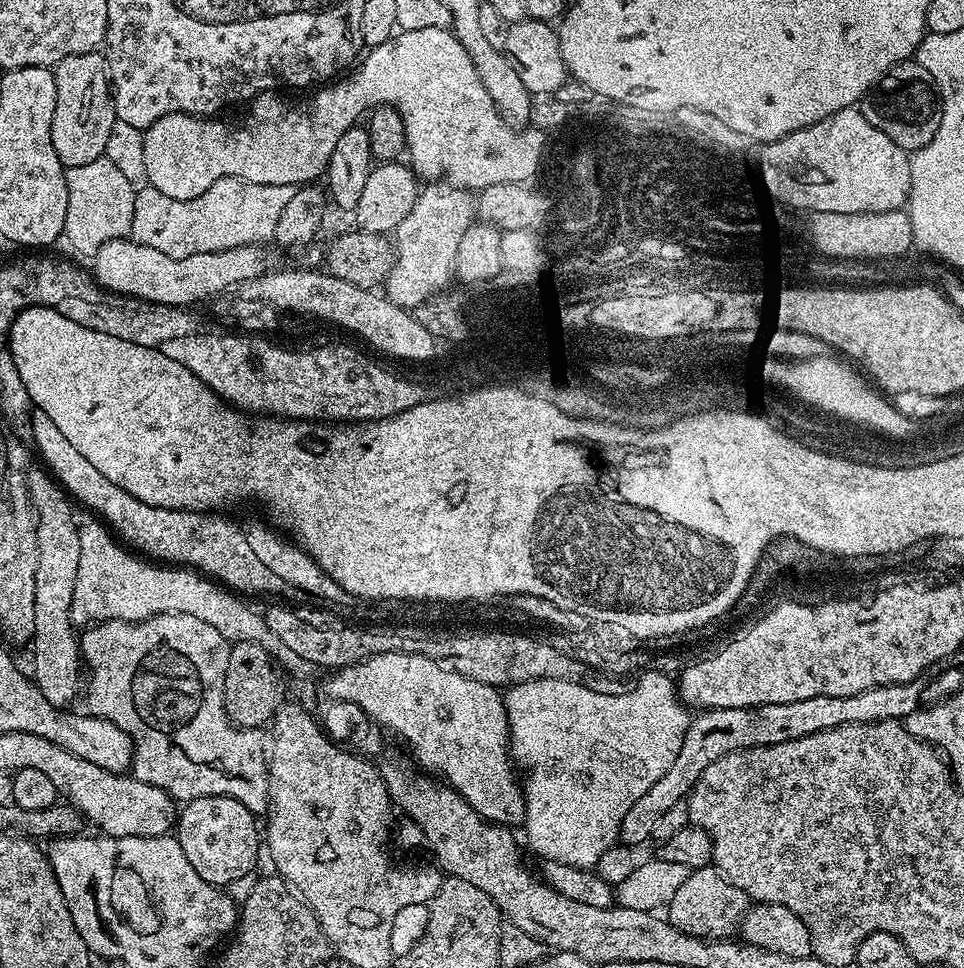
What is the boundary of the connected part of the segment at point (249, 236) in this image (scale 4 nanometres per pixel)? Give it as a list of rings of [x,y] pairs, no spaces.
[[[224,176],[206,194],[189,200],[166,198],[162,190],[154,190],[150,186],[140,186],[135,189],[134,216],[131,229],[131,239],[139,244],[154,246],[154,250],[162,250],[162,254],[170,254],[170,258],[186,258],[190,254],[210,254],[230,250],[247,244],[259,245],[263,236],[271,237],[275,231],[275,214],[283,209],[290,198],[294,198],[297,185],[266,186],[239,180],[233,176]]]

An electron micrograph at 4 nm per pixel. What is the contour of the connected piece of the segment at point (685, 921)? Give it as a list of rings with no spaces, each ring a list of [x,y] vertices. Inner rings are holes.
[[[707,866],[689,871],[678,894],[674,894],[674,898],[666,905],[666,919],[686,934],[694,934],[703,940],[723,940],[739,929],[749,907],[746,893],[727,880],[719,868]]]

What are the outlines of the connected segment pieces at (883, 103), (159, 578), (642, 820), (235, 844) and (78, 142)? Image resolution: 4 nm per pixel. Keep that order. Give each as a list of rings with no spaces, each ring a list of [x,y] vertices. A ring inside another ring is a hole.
[[[915,59],[903,60],[901,64],[894,65],[864,95],[858,107],[866,122],[870,122],[870,126],[878,126],[882,134],[890,138],[890,142],[894,142],[909,154],[925,148],[934,138],[938,122],[942,122],[940,92],[934,78],[930,78],[930,70],[922,70],[922,66],[916,63]]]
[[[103,523],[100,524],[80,524],[80,580],[74,582],[72,603],[72,619],[77,625],[102,620],[149,620],[163,612],[194,614],[194,618],[210,622],[210,626],[214,626],[214,630],[218,630],[218,634],[225,636],[229,642],[252,641],[262,650],[284,658],[286,662],[292,661],[294,650],[290,650],[282,638],[278,638],[278,634],[268,629],[263,615],[255,616],[251,606],[235,600],[240,599],[235,595],[223,600],[220,597],[222,588],[217,581],[187,566],[161,566],[149,562],[129,551]],[[104,596],[112,596],[112,600],[104,600]]]
[[[920,677],[909,683],[874,687],[858,695],[819,695],[815,698],[799,699],[798,702],[764,703],[758,707],[718,707],[699,711],[689,721],[682,747],[678,750],[673,765],[623,815],[619,841],[631,848],[638,848],[638,845],[648,842],[663,814],[691,793],[698,778],[705,773],[706,767],[718,758],[738,749],[781,744],[839,725],[904,720],[920,708],[925,683],[925,679]]]
[[[207,796],[187,801],[179,809],[174,835],[190,866],[206,882],[217,886],[233,884],[242,874],[257,871],[262,832],[256,829],[257,813],[229,796]]]
[[[99,51],[70,54],[62,58],[54,66],[54,86],[56,87],[54,122],[50,126],[50,142],[54,142],[54,154],[58,154],[65,169],[83,166],[103,157],[106,141],[110,139],[110,130],[114,130],[114,122],[117,120],[114,89],[108,78],[107,59]]]

